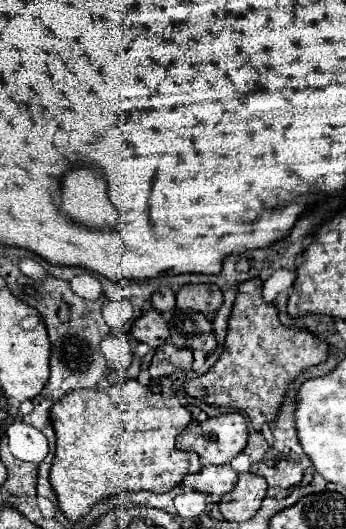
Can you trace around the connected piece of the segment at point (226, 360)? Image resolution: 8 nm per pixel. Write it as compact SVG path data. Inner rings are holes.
M258 278L240 286L224 346L228 348L224 348L214 368L200 378L188 380L184 388L192 398L200 398L214 408L234 406L244 412L256 432L262 432L264 424L274 424L288 386L296 380L296 376L310 366L326 362L330 354L328 344L314 334L298 328L286 328L278 322L276 306L262 300L262 282L258 282Z

